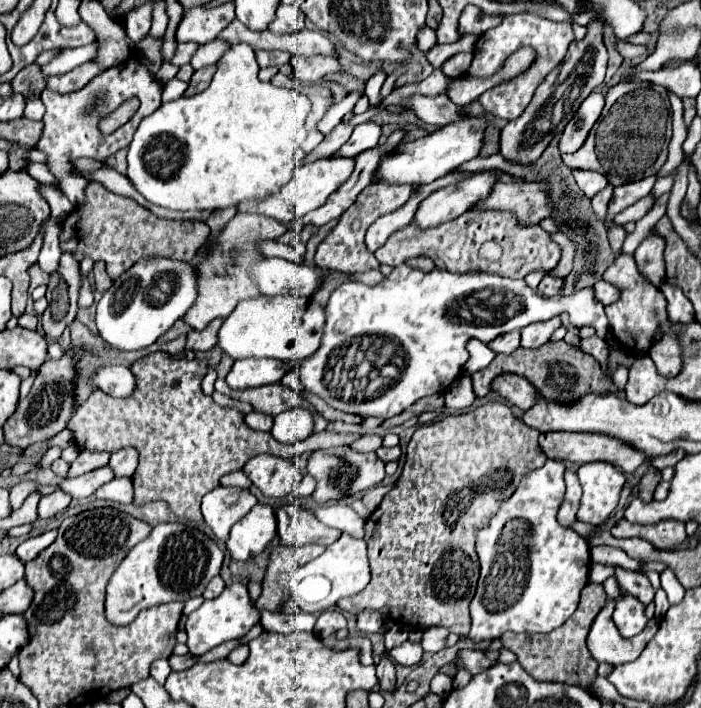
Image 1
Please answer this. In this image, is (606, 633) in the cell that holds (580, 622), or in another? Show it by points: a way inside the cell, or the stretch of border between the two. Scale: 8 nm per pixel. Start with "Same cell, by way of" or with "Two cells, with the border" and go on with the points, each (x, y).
Two cells, with the border (599, 663), (590, 654), (586, 638), (594, 618), (609, 599)

